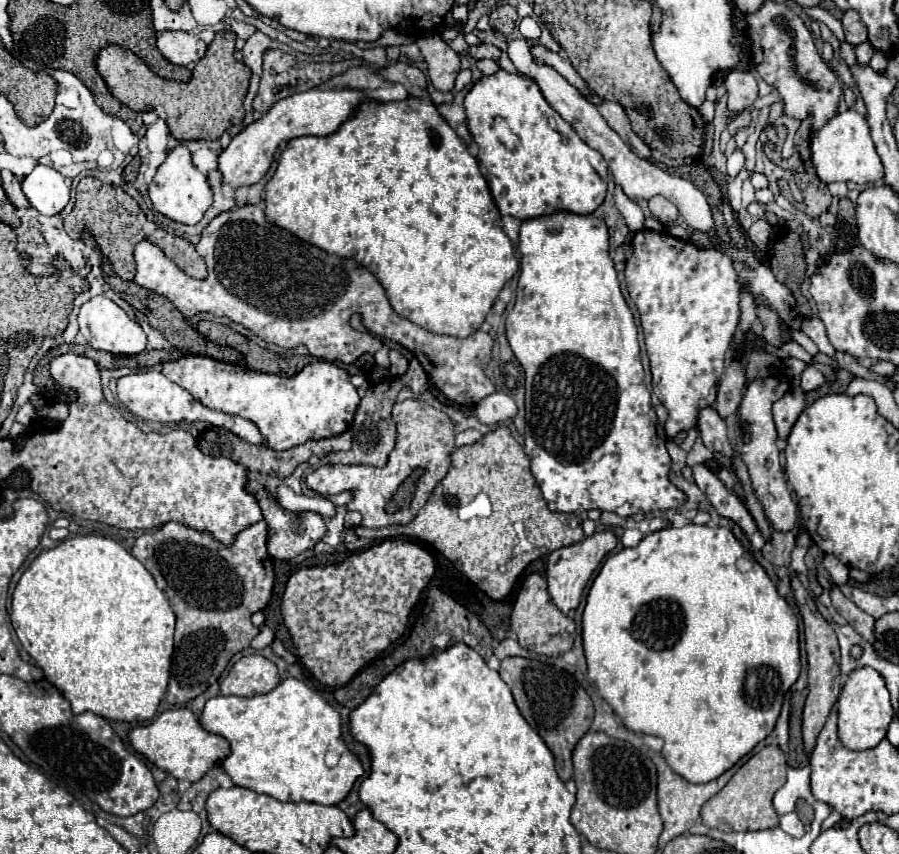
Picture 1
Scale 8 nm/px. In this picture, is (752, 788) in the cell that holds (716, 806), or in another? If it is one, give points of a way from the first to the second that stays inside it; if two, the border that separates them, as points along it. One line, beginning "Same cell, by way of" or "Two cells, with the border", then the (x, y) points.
Same cell, by way of (750, 787)

